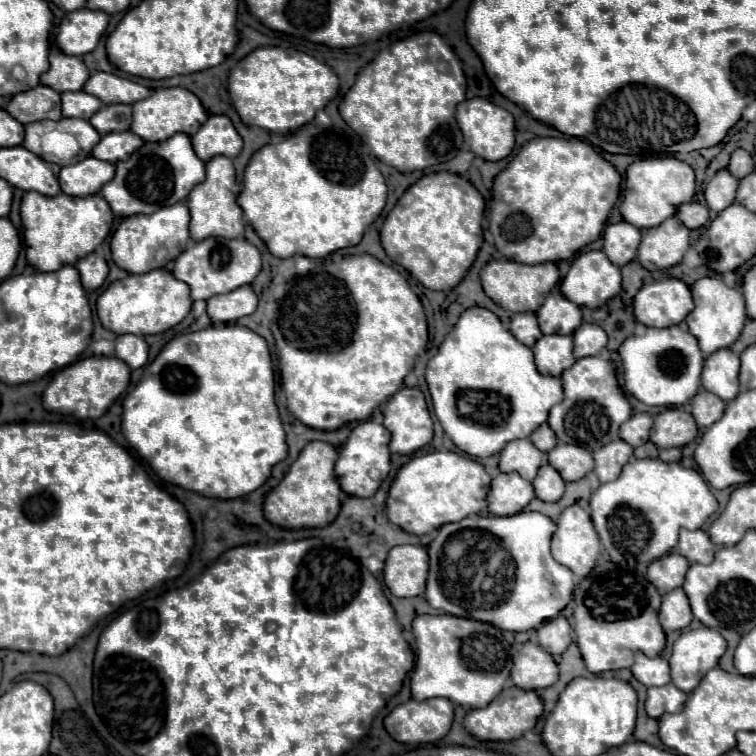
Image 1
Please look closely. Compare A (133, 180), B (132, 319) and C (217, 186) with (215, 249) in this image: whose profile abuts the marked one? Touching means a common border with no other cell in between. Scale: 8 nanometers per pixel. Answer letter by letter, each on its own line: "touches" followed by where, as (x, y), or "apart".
A: apart
B: touches (184, 282)
C: touches (218, 236)

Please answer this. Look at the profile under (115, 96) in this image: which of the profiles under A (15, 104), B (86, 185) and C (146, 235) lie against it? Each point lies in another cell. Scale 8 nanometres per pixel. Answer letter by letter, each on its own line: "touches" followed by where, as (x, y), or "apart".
A: apart
B: apart
C: apart

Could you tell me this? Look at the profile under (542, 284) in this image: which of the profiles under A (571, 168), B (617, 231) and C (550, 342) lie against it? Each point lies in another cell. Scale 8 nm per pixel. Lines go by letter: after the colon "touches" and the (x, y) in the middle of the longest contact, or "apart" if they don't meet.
A: touches (528, 264)
B: apart
C: apart

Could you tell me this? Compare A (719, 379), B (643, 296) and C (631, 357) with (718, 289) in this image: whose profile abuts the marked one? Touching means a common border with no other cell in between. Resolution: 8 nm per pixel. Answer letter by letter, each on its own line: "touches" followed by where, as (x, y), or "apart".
A: touches (717, 350)
B: touches (693, 303)
C: touches (696, 340)

